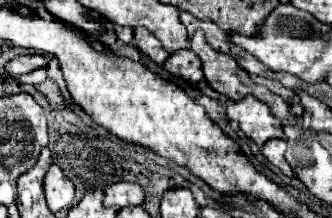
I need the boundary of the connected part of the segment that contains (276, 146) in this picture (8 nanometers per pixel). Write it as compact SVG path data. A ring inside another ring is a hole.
M269 140L265 146L263 146L263 156L271 162L271 164L275 164L285 176L293 176L293 170L291 170L291 166L287 164L287 160L285 160L285 148L287 148L287 144L283 142L283 140Z

